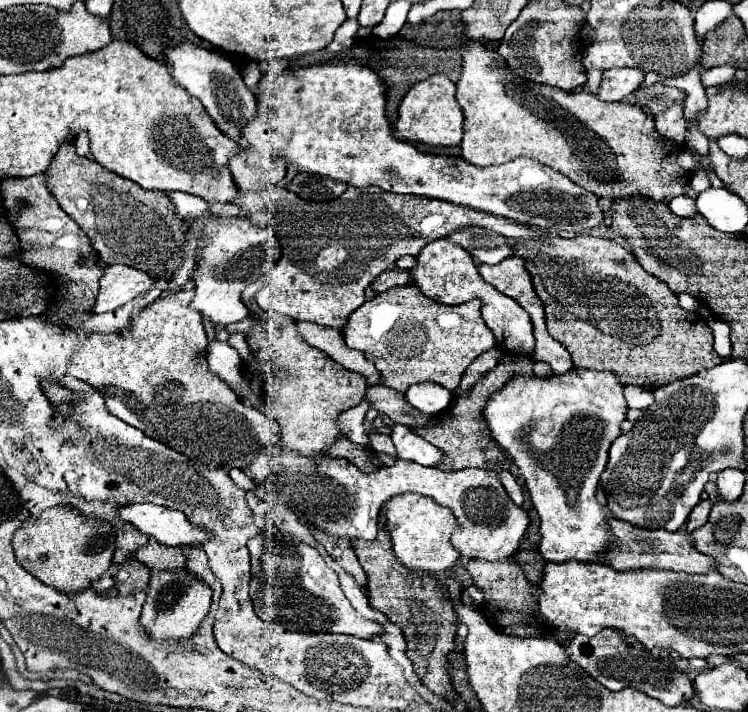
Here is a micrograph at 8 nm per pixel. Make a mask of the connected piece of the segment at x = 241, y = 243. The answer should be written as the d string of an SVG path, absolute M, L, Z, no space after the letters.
M170 192L172 202L182 218L198 216L204 220L204 230L200 234L200 244L196 248L198 268L192 278L196 284L196 296L192 300L192 308L200 314L208 316L214 324L234 324L246 318L250 312L242 304L240 294L248 284L260 280L280 258L280 242L270 228L258 228L246 218L220 218L210 212L206 200L196 198L186 192Z

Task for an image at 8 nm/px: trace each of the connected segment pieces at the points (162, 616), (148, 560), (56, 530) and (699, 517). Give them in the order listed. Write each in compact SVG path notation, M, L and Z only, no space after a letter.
M156 572L150 578L148 584L148 596L140 614L140 628L152 638L152 640L184 640L194 636L194 632L200 628L204 616L208 614L208 606L212 600L212 592L206 584L190 578L184 582L178 582L178 578L184 578L182 572Z
M150 540L146 546L138 548L136 558L154 572L156 570L178 570L178 568L184 568L184 564L186 564L186 556L184 556L182 548L162 546L154 540Z
M60 504L60 506L44 510L40 516L32 516L28 522L24 522L22 528L18 528L12 538L12 548L16 552L18 564L26 572L36 576L46 586L50 584L52 588L56 588L60 592L76 594L76 592L82 592L84 588L92 586L92 582L96 582L110 568L112 554L114 554L112 538L114 538L114 532L112 532L110 524L100 522L100 520L86 520L80 512L74 512L72 508Z
M702 500L702 502L690 512L690 518L688 518L688 522L686 522L686 532L694 532L696 528L704 526L704 524L708 522L710 508L712 508L712 502L710 502L710 500Z

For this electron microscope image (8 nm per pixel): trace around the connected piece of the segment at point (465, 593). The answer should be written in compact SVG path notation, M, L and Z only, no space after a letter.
M474 584L462 591L461 598L464 604L472 604L472 606L480 606L484 602L484 594Z

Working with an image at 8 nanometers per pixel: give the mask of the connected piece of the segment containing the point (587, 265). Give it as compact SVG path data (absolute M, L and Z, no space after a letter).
M538 230L554 236L554 248L538 248L538 244L522 244L522 240L518 240L514 254L522 256L528 264L536 294L544 304L548 334L570 352L574 366L592 370L610 368L618 372L624 384L658 390L722 362L722 356L714 352L714 336L706 320L700 318L698 312L682 310L676 294L662 280L648 274L628 248L590 234L564 240L552 230Z

